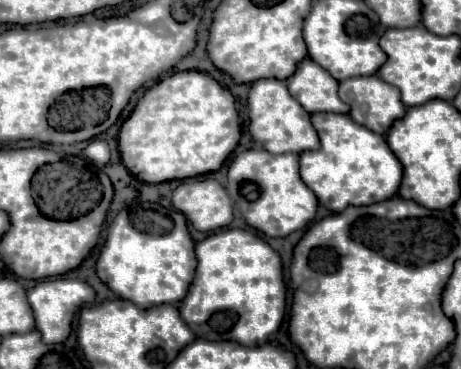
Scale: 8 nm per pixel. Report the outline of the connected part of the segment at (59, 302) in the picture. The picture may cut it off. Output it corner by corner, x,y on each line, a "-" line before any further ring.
70,278
42,280
32,290
28,290
28,304
30,304
34,320
36,320
36,330
42,334
42,342
46,342
46,344
64,342
72,330
74,314
84,304
92,304
92,302
94,302
94,290
88,284
84,284
80,280
70,280

